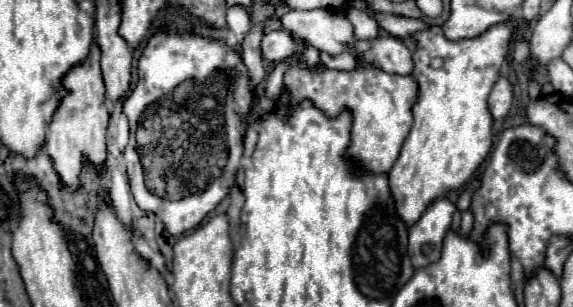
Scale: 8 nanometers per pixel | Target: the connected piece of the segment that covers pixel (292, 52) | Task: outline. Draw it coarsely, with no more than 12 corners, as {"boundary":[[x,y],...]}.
{"boundary":[[283,29],[265,33],[267,61],[297,57],[311,71],[321,65],[315,47],[299,43]]}

